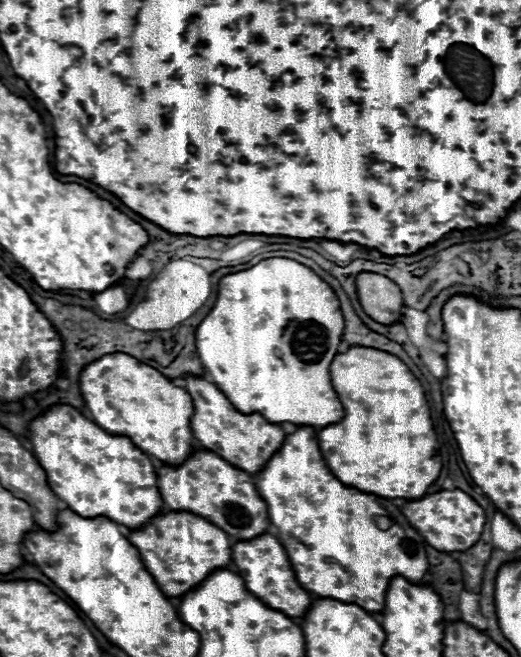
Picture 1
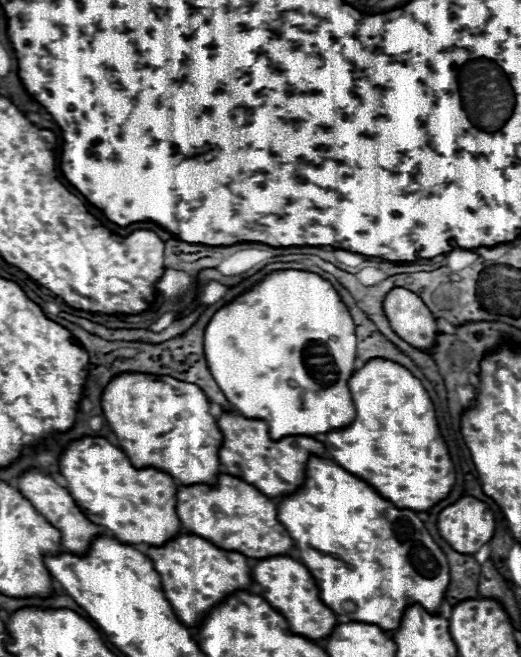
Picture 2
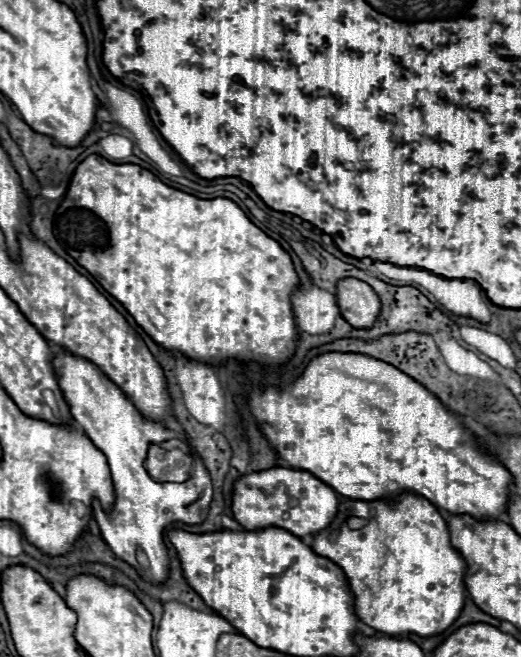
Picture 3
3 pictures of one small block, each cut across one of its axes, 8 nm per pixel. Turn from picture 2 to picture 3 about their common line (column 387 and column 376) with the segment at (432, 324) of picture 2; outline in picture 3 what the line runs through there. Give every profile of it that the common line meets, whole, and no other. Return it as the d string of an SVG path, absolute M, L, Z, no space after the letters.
M344 278L336 284L336 300L342 318L354 328L370 328L380 312L376 292L362 280Z

